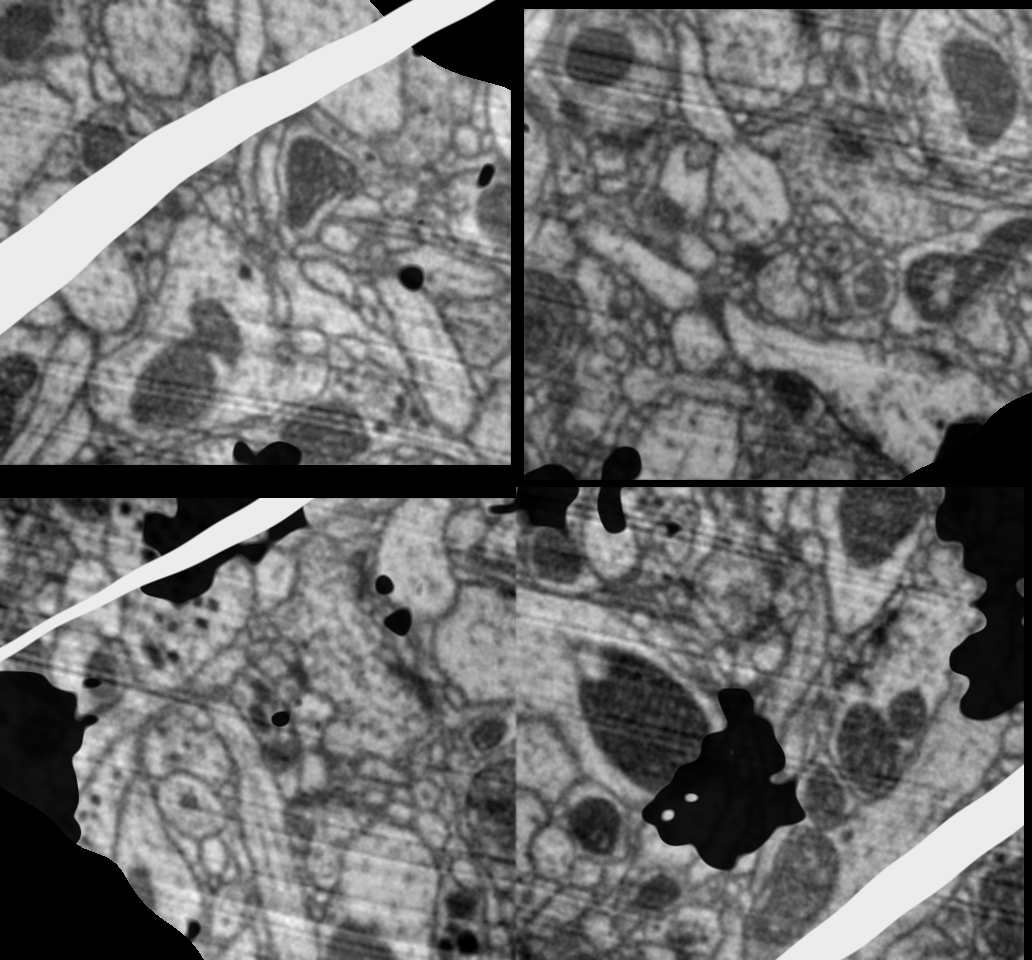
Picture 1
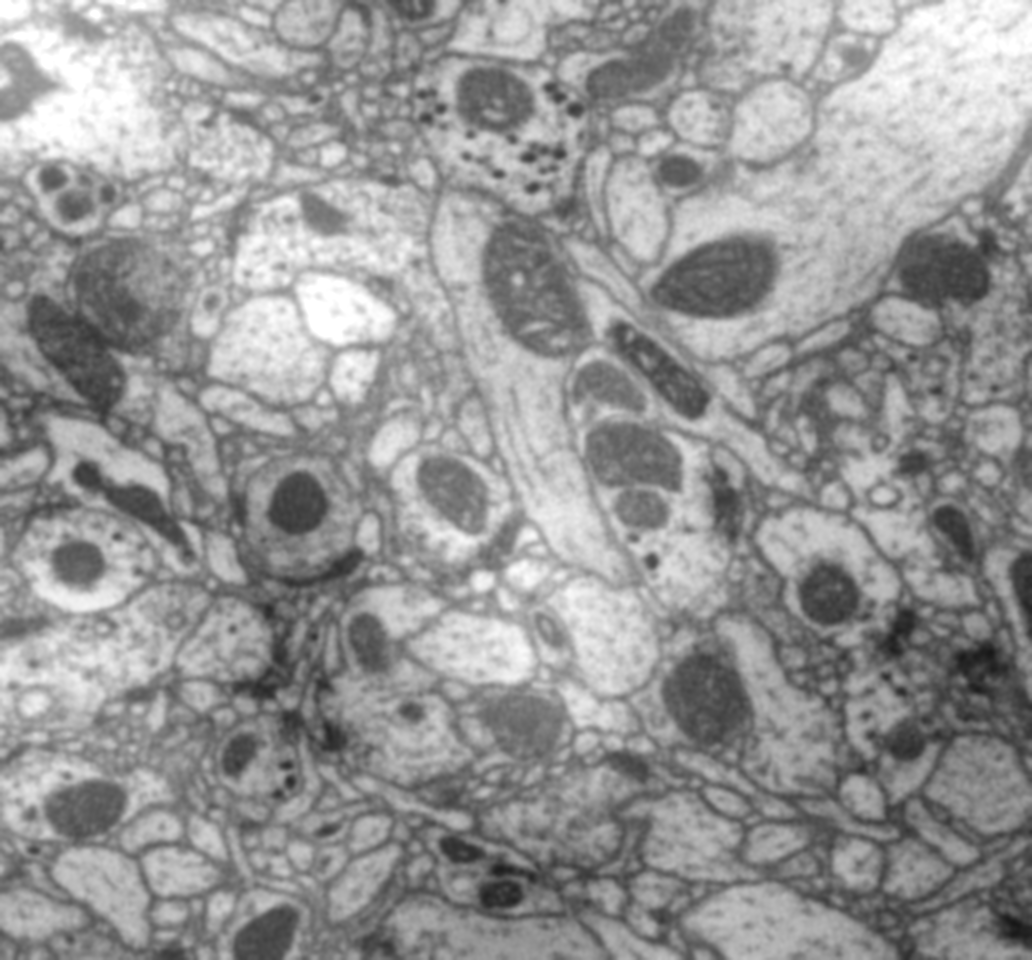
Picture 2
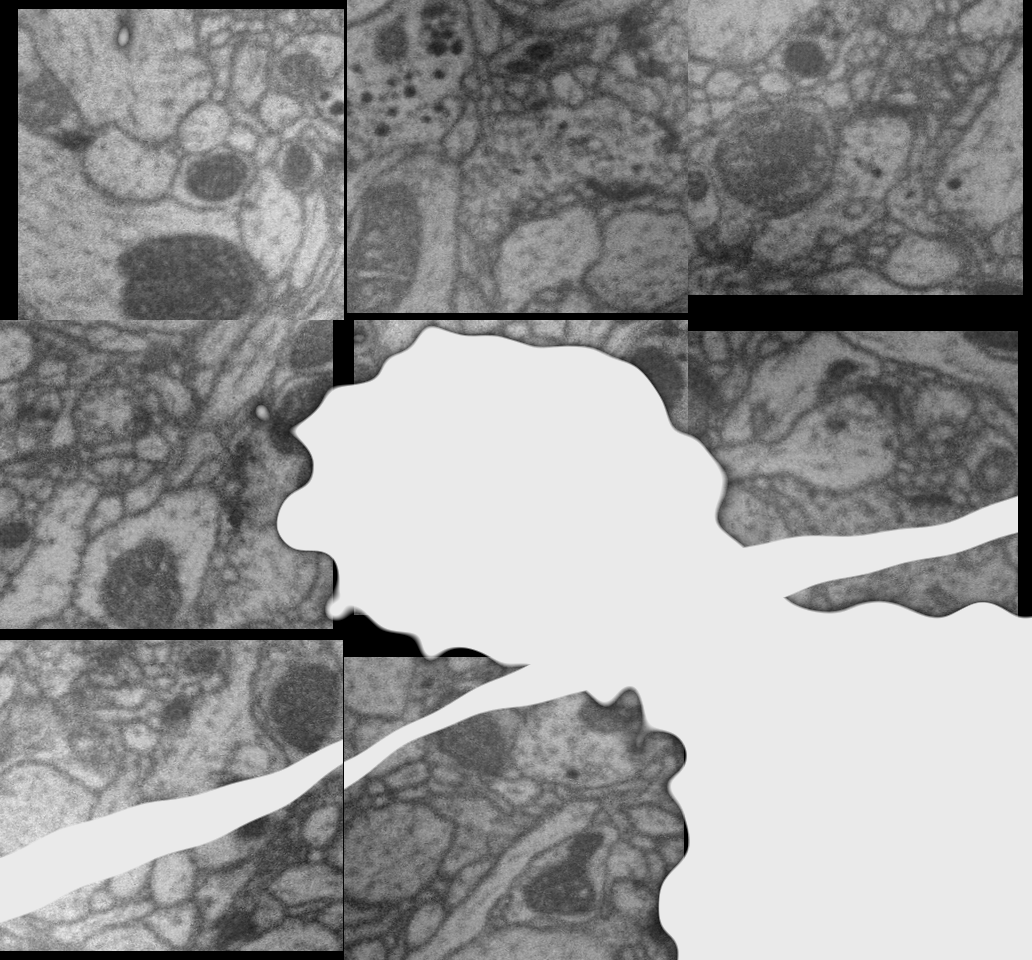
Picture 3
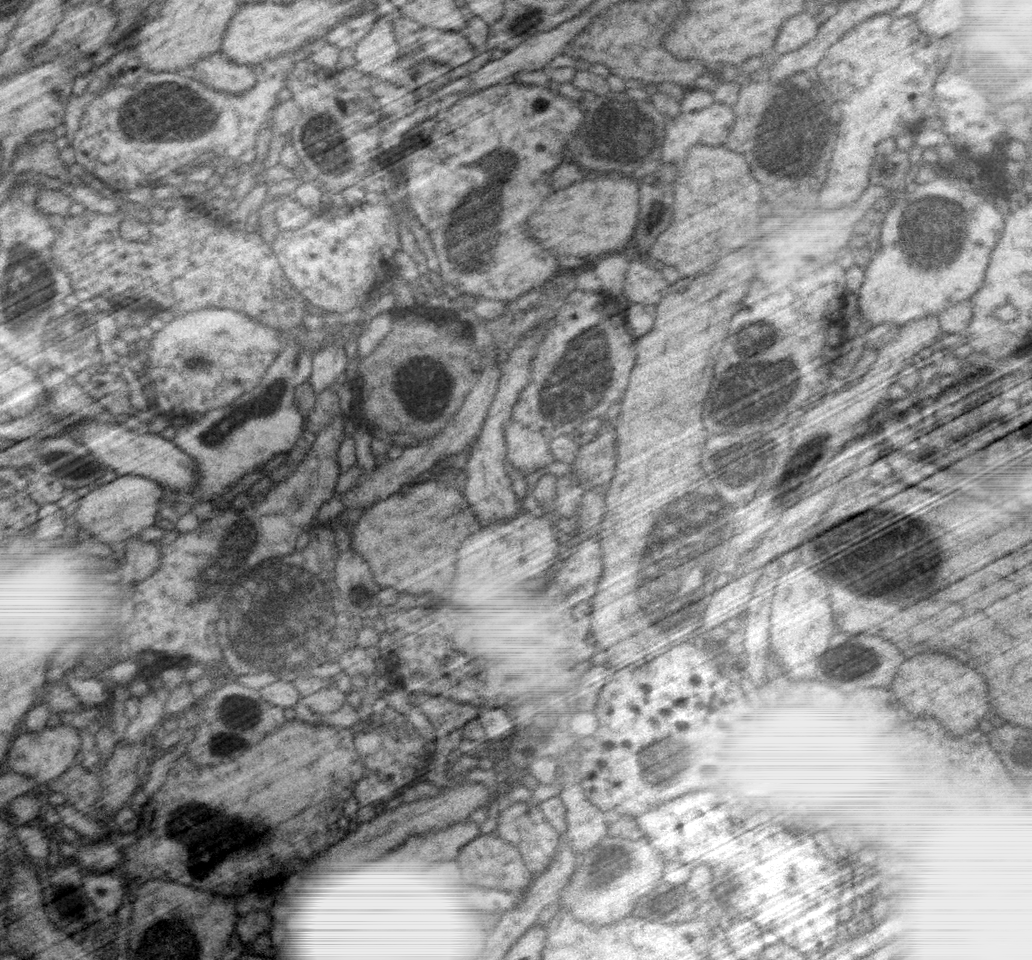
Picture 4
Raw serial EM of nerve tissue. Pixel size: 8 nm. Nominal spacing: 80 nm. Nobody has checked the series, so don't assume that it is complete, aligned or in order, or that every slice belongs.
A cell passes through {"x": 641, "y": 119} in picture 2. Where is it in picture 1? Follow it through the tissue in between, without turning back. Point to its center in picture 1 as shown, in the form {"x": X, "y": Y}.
{"x": 601, "y": 931}

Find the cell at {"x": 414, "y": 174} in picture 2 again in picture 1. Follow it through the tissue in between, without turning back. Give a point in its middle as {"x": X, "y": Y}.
{"x": 275, "y": 573}

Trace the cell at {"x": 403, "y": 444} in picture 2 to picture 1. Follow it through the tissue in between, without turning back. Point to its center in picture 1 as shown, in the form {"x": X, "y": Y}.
{"x": 467, "y": 527}

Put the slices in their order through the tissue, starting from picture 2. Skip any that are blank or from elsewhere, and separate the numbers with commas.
2, 4, 3, 1

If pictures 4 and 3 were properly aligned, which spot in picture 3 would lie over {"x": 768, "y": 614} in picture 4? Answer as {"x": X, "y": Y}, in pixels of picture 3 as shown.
{"x": 306, "y": 215}

